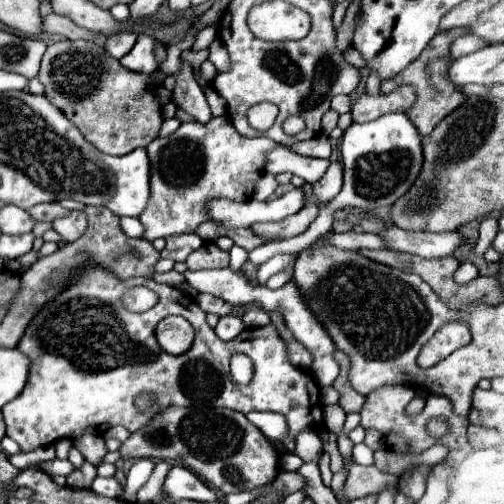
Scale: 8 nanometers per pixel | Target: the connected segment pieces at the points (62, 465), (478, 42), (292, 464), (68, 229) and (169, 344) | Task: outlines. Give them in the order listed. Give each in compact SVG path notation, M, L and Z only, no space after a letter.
M54 458L54 460L46 460L46 462L42 462L40 464L40 468L42 470L46 470L48 474L70 474L72 470L74 470L74 466L68 462L68 460L58 460L58 458Z
M466 34L466 36L460 36L452 42L450 46L450 58L458 58L458 56L464 56L464 54L470 54L474 50L482 50L486 46L486 42L482 38L476 38L472 34Z
M285 453L281 458L281 467L284 471L296 471L303 464L303 460L294 453Z
M74 210L74 212L70 212L68 216L64 216L64 218L58 218L58 220L54 220L52 222L52 228L62 236L62 240L66 240L66 242L74 242L74 240L78 240L84 232L86 232L86 216L84 216L84 212L78 212L78 210Z
M168 316L156 326L156 338L166 352L180 354L190 348L194 340L194 328L182 316Z

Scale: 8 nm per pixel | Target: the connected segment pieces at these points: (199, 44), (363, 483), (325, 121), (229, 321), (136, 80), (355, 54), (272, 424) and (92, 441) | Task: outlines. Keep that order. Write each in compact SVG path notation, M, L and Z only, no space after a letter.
M206 26L204 30L200 30L196 42L194 42L194 48L192 50L202 50L202 48L208 48L216 38L216 26Z
M354 463L342 488L342 498L346 502L352 502L366 494L380 494L386 486L396 484L396 480L398 478L394 474L384 474L382 478L382 472L376 466L358 466Z
M328 110L328 112L322 116L322 132L324 132L326 136L336 128L336 120L338 120L338 112L336 112L336 110Z
M224 316L224 318L220 318L220 322L214 328L216 336L224 338L224 340L236 338L242 330L244 330L244 322L240 318L236 318L236 316Z
M62 40L48 46L42 58L38 78L46 86L46 98L54 106L58 106L68 116L68 120L76 124L76 128L84 134L84 138L90 144L94 144L100 152L128 154L140 146L148 146L156 138L156 132L162 124L162 114L160 114L160 104L152 98L150 86L146 84L150 76L126 70L116 58L112 58L106 50L98 48L96 44L86 40L76 40L76 42Z
M349 47L346 51L344 51L343 56L347 63L357 68L363 69L366 66L366 62L364 62L361 54L358 51L354 50L353 47Z
M248 412L246 418L248 418L258 430L262 430L262 434L264 434L266 438L280 440L288 452L294 452L294 442L288 438L288 428L286 428L284 416L274 414L274 412Z
M84 434L84 436L74 440L74 446L82 452L82 456L86 456L89 463L96 467L104 460L104 456L108 454L104 438L100 434Z

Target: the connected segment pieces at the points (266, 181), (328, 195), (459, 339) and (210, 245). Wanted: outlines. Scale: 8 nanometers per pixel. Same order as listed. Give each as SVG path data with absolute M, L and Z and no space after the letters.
M264 174L258 184L256 184L256 190L254 190L254 198L256 200L266 200L272 192L276 190L276 180L272 174Z
M332 162L328 172L324 174L324 178L312 186L314 200L320 204L330 202L330 200L334 200L334 196L338 196L340 188L342 188L342 166L340 166L340 162Z
M448 322L444 324L428 344L422 346L418 364L420 368L432 368L440 360L448 358L454 350L468 344L468 326L464 322Z
M204 242L202 248L194 250L186 258L188 270L204 270L204 268L224 268L228 266L230 256L228 252L222 252L214 242Z

